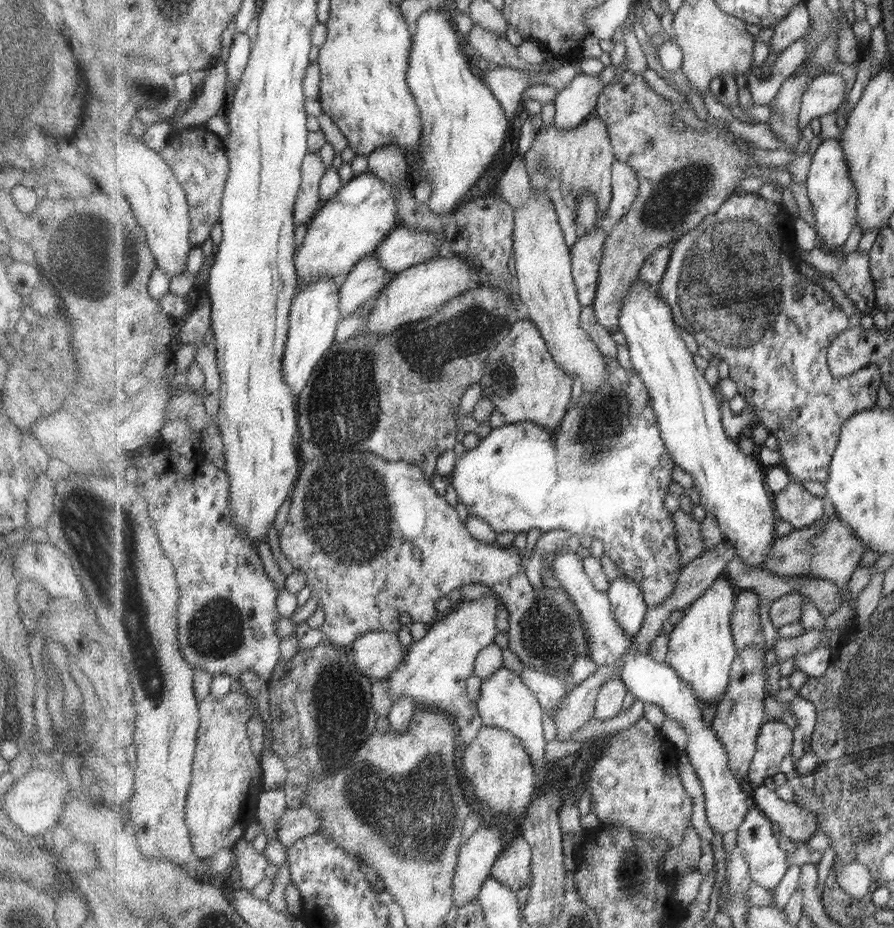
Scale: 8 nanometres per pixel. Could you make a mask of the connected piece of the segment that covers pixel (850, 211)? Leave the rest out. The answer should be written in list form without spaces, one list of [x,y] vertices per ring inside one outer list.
[[[825,139],[814,152],[810,173],[806,180],[808,197],[815,208],[816,231],[823,238],[825,248],[841,248],[849,234],[860,222],[857,210],[857,186],[853,184],[852,171],[849,168],[845,148],[837,140]]]

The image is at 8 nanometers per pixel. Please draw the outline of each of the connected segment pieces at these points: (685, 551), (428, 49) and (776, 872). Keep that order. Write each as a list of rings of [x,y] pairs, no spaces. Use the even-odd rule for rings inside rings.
[[[679,508],[673,513],[677,520],[677,542],[680,543],[681,562],[684,567],[691,564],[697,557],[705,552],[705,540],[701,522],[693,520],[693,516]]]
[[[437,9],[424,12],[412,28],[413,50],[409,56],[408,85],[415,95],[424,120],[420,147],[415,152],[418,162],[416,179],[431,182],[432,192],[428,198],[431,210],[435,214],[451,215],[505,146],[507,130],[511,124],[500,99],[469,68],[466,52],[461,50],[459,32],[451,26],[445,14],[437,12]]]
[[[756,806],[746,815],[737,831],[738,848],[750,865],[752,880],[761,887],[773,892],[783,881],[788,871],[788,854],[779,846],[777,830],[773,822]]]

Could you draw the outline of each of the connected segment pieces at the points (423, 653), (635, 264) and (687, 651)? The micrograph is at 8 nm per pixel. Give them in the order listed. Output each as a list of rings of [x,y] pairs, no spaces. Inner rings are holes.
[[[492,596],[474,601],[463,600],[447,611],[425,636],[413,643],[403,665],[385,680],[394,700],[413,698],[419,707],[443,708],[459,727],[459,737],[467,745],[477,738],[485,726],[477,702],[469,696],[468,680],[476,674],[476,660],[481,650],[492,645],[497,636],[497,602]]]
[[[626,70],[617,72],[615,79],[605,86],[595,110],[608,123],[616,158],[632,166],[640,179],[637,200],[633,203],[629,214],[625,214],[625,217],[615,224],[615,228],[609,232],[608,240],[605,242],[597,296],[592,303],[598,321],[611,333],[621,332],[619,328],[621,308],[625,306],[627,294],[639,279],[641,269],[647,264],[649,257],[657,249],[672,245],[689,231],[697,229],[709,215],[715,215],[724,202],[732,196],[732,191],[736,192],[741,179],[753,175],[755,170],[756,163],[749,155],[752,152],[742,152],[737,149],[733,144],[735,139],[728,131],[729,123],[725,119],[719,118],[716,123],[705,120],[704,129],[696,130],[687,126],[685,130],[677,130],[672,122],[675,109],[676,105],[659,94],[649,84],[644,74]]]
[[[721,576],[697,602],[682,611],[682,621],[669,633],[666,663],[675,668],[685,682],[689,682],[703,706],[718,704],[729,690],[732,664],[740,653],[732,630],[736,604],[733,582],[727,576]]]

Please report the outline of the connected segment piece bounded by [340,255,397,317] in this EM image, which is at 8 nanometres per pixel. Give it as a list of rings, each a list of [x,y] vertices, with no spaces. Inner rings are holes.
[[[377,256],[361,259],[340,286],[340,311],[343,316],[351,316],[361,306],[375,301],[395,277],[395,272],[389,272],[379,264]]]

